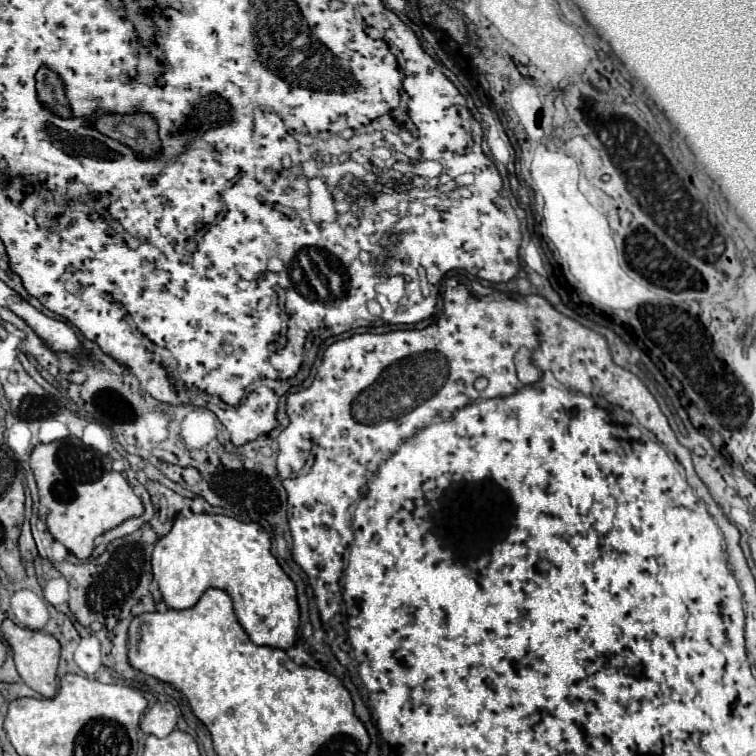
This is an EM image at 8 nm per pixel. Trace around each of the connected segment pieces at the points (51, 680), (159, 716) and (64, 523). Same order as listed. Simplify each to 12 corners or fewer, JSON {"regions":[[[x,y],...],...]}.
{"regions":[[[4,619],[2,633],[22,681],[56,693],[60,643]],[[156,703],[140,727],[148,735],[166,737],[176,729],[172,703]],[[80,439],[30,455],[40,517],[78,559],[144,513]]]}

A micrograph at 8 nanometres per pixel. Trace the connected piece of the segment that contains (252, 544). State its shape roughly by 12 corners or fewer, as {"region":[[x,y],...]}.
{"region":[[178,517],[151,556],[170,609],[224,589],[256,645],[298,638],[258,523]]}

